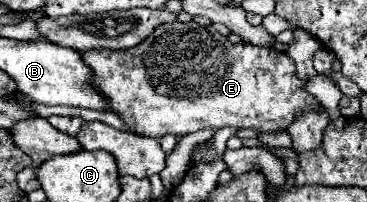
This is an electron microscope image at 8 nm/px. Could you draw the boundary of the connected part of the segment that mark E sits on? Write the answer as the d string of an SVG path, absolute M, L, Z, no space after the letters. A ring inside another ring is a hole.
M164 23L144 43L128 51L86 51L84 63L92 71L94 89L108 101L124 125L136 133L160 139L168 133L180 137L208 127L252 127L260 133L288 129L296 113L318 109L316 97L304 91L304 81L294 75L294 61L286 53L268 51L250 43L230 43L212 25L202 27L190 23Z

